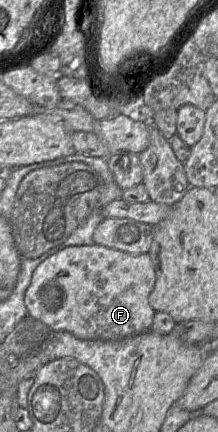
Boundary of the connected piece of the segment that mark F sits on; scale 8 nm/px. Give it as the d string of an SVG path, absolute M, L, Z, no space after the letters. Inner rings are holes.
M98 244L68 246L51 255L37 266L33 273L31 284L25 293L25 306L28 310L28 315L34 317L37 320L40 320L49 326L52 331L66 331L83 340L118 340L151 330L156 311L150 306L148 297L155 286L155 282L155 269L148 253L130 254Z

